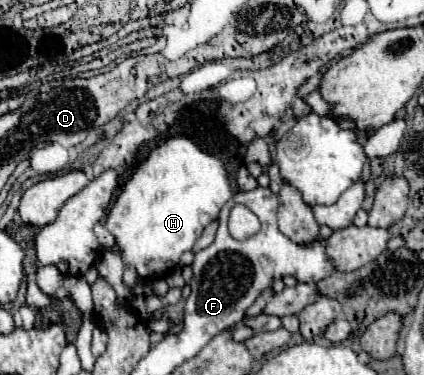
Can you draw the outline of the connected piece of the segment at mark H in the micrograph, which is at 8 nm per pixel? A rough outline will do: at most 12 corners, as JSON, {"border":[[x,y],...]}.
{"border":[[172,137],[108,213],[126,267],[158,279],[232,187],[224,163]]}

